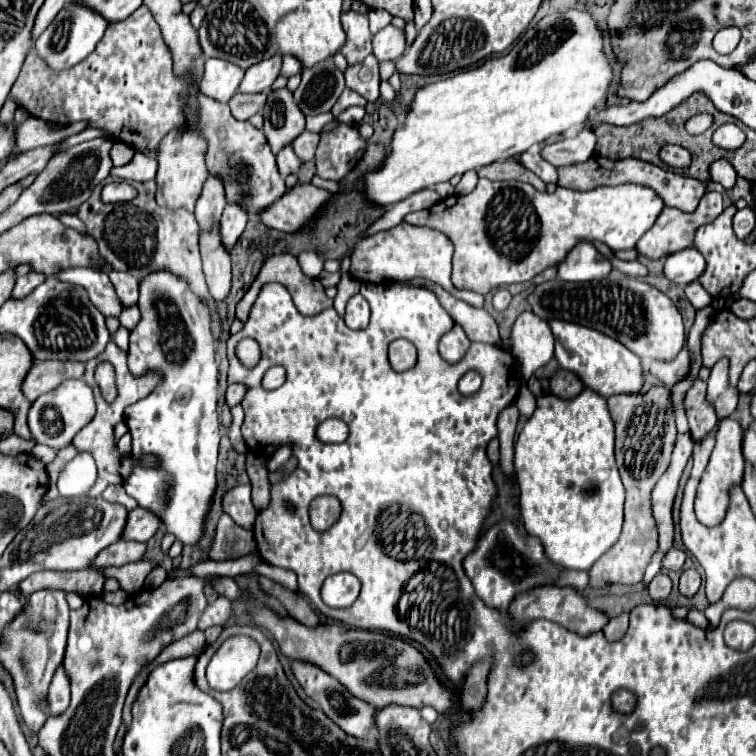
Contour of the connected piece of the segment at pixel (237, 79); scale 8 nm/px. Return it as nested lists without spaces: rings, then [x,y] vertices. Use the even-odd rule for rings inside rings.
[[[207,59],[199,91],[215,101],[227,103],[237,93],[243,75],[245,71],[233,63],[227,63],[223,59]]]

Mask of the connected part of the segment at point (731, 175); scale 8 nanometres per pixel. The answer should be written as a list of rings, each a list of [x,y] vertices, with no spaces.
[[[719,159],[711,165],[711,177],[713,177],[713,181],[721,183],[725,189],[735,187],[735,183],[737,183],[737,173],[727,159]]]

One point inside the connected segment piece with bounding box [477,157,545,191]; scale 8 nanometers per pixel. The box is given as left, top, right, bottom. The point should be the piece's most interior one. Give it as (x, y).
(511, 169)

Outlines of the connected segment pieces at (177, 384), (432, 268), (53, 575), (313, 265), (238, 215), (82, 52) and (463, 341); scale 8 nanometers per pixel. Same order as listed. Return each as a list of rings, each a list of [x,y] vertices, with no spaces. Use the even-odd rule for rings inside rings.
[[[171,271],[145,275],[139,281],[137,305],[141,309],[141,321],[131,331],[129,371],[133,377],[159,371],[163,381],[145,399],[125,409],[125,423],[133,437],[131,459],[135,467],[123,481],[123,487],[139,507],[155,513],[169,533],[187,545],[195,545],[203,533],[203,521],[215,491],[215,465],[221,437],[217,417],[217,341],[211,329],[211,313],[187,287],[187,281],[171,275]],[[145,455],[157,457],[159,465],[143,465],[141,457]]]
[[[399,223],[393,229],[375,233],[373,237],[361,239],[351,255],[351,271],[349,275],[357,279],[359,283],[381,284],[384,281],[407,281],[415,277],[429,279],[433,283],[439,283],[445,291],[449,291],[453,297],[473,305],[473,307],[483,307],[485,297],[475,293],[475,291],[459,291],[451,283],[451,269],[441,269],[441,267],[451,267],[451,257],[453,257],[453,243],[439,231],[433,231],[429,227],[417,227],[409,223]]]
[[[39,571],[35,575],[29,575],[19,583],[19,591],[23,595],[31,595],[39,589],[63,589],[63,591],[75,591],[83,597],[95,595],[103,591],[107,577],[99,575],[95,571]]]
[[[303,251],[297,256],[297,259],[301,270],[308,277],[316,278],[323,270],[323,260],[314,251]]]
[[[227,203],[221,215],[221,237],[227,249],[233,249],[239,235],[243,233],[247,223],[247,211],[243,207],[235,207],[235,203]]]
[[[69,1],[63,11],[59,11],[59,15],[53,19],[53,23],[45,29],[45,33],[35,41],[35,49],[49,63],[51,69],[61,71],[85,59],[101,41],[107,25],[109,23],[103,19],[103,15],[95,15],[95,11],[87,11],[87,7],[79,7],[79,3]]]
[[[455,325],[447,333],[447,347],[445,347],[445,335],[441,337],[441,341],[439,341],[439,355],[447,363],[457,363],[457,361],[461,361],[465,351],[467,351],[467,337],[465,337],[463,329],[459,325]]]

